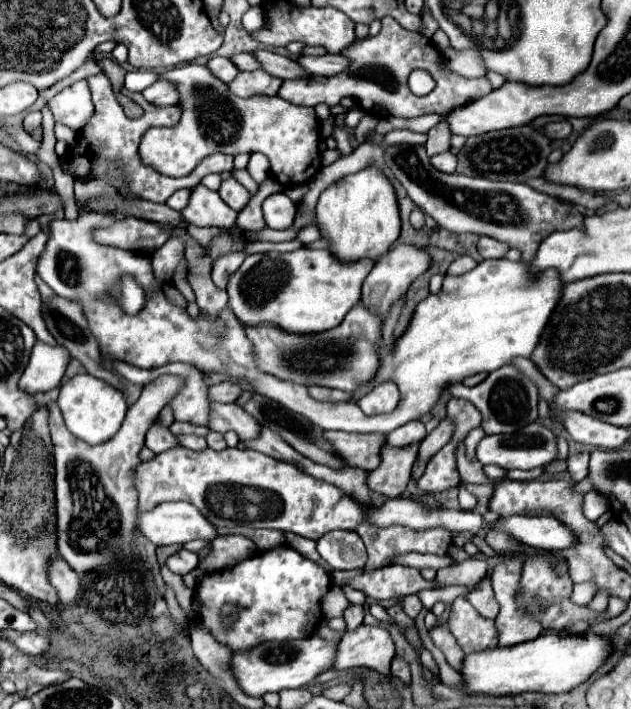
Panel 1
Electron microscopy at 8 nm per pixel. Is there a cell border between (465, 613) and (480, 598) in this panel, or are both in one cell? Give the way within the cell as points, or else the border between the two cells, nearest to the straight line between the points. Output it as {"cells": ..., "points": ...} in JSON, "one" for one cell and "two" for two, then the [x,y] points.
{"cells":"two","points":[[467,595],[468,601],[470,601],[478,613],[481,613],[488,619],[495,620]]}

